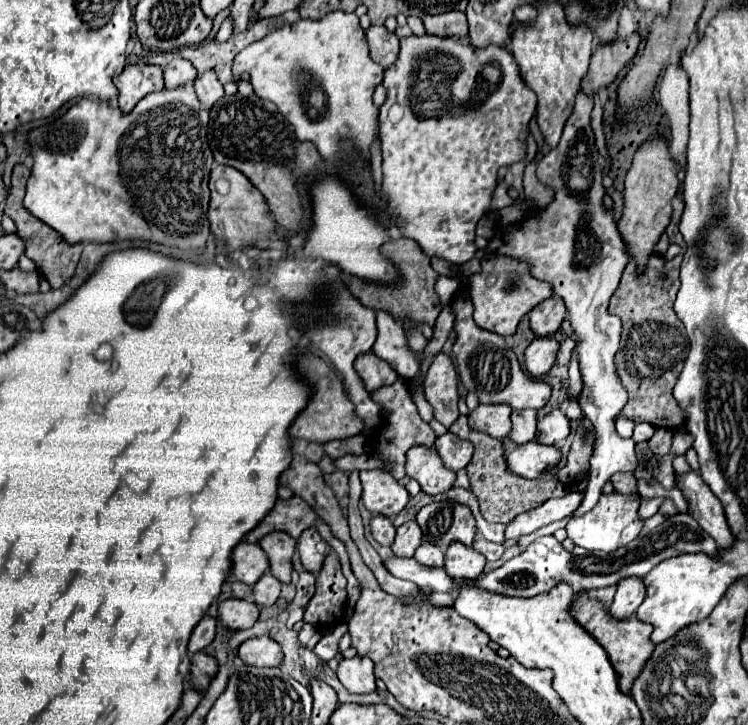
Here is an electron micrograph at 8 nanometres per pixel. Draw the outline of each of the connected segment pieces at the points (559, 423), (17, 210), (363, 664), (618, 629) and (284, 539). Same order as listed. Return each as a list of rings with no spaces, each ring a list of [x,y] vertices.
[[[551,410],[537,422],[535,440],[541,444],[559,446],[569,436],[569,418],[561,410]]]
[[[17,164],[15,170],[13,170],[13,176],[11,176],[11,188],[9,188],[9,196],[5,200],[5,208],[3,208],[3,214],[7,214],[9,218],[13,218],[15,226],[17,226],[17,234],[25,240],[27,244],[27,256],[37,264],[37,270],[47,278],[47,282],[51,284],[51,288],[61,288],[65,286],[71,276],[75,274],[75,268],[77,268],[77,262],[81,258],[81,250],[83,246],[71,246],[63,240],[63,236],[53,230],[51,226],[47,226],[45,222],[41,222],[39,218],[35,218],[25,206],[23,206],[23,196],[25,196],[25,184],[27,184],[27,178],[31,174],[31,168],[27,168],[25,164]]]
[[[343,658],[337,668],[337,676],[341,684],[351,692],[351,694],[369,694],[375,692],[375,674],[373,674],[373,664],[369,658]]]
[[[579,592],[579,598],[575,598],[575,602],[571,606],[571,614],[607,650],[607,656],[609,656],[615,672],[619,674],[619,688],[621,688],[621,692],[629,694],[633,688],[633,682],[639,678],[643,666],[647,664],[647,660],[651,658],[651,654],[655,650],[655,644],[651,642],[653,626],[637,620],[635,616],[631,620],[611,620],[611,616],[605,614],[603,604],[597,600],[589,600],[585,592]]]
[[[271,532],[259,540],[259,546],[265,550],[269,558],[269,570],[271,574],[289,584],[291,582],[291,558],[295,552],[295,540],[287,536],[287,532]]]

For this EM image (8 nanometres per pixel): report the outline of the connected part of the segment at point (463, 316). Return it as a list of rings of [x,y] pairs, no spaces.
[[[461,286],[451,302],[451,312],[455,314],[455,344],[453,344],[453,354],[457,358],[457,370],[459,370],[459,380],[467,388],[467,392],[479,392],[479,402],[481,404],[507,404],[513,410],[525,410],[533,408],[539,410],[547,404],[551,396],[551,386],[539,380],[531,380],[529,376],[523,374],[519,360],[507,340],[495,332],[483,330],[475,324],[473,320],[473,302],[469,296],[467,286]]]

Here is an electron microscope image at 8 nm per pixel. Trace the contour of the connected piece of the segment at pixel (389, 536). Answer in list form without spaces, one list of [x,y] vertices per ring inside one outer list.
[[[373,516],[371,522],[369,522],[369,528],[371,528],[371,534],[373,538],[379,542],[379,544],[385,544],[385,546],[391,546],[393,540],[395,540],[395,526],[389,518],[385,516]]]

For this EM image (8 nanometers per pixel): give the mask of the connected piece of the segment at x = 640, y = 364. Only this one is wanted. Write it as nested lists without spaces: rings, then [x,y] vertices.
[[[651,254],[645,272],[637,272],[635,262],[627,264],[621,284],[609,300],[609,314],[619,316],[623,322],[621,346],[615,354],[615,370],[629,394],[629,400],[623,406],[621,416],[667,430],[675,430],[685,424],[685,412],[673,398],[675,382],[689,352],[687,332],[673,310],[673,300],[679,290],[681,260],[683,256],[665,260],[663,256]]]

